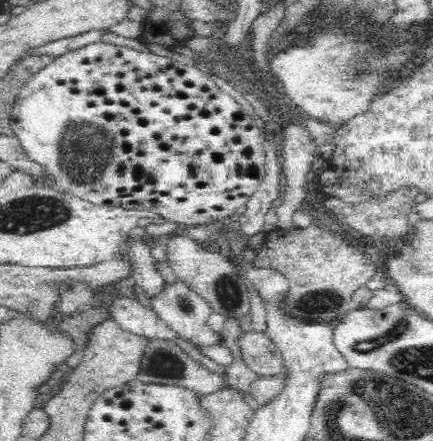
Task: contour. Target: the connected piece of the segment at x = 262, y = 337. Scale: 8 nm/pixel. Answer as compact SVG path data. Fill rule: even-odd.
M243 332L238 346L245 365L259 377L277 376L281 372L281 356L266 333Z

